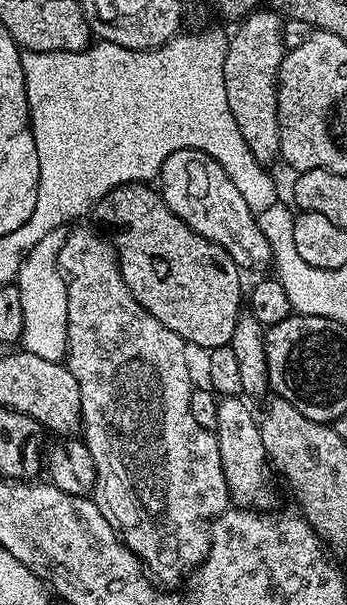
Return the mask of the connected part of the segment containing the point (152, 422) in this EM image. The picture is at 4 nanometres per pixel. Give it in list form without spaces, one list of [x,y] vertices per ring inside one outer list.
[[[71,228],[67,232],[64,247],[60,247],[58,267],[62,270],[63,277],[66,278],[66,290],[68,291],[68,335],[66,336],[64,364],[72,371],[72,375],[76,375],[82,408],[80,433],[92,455],[92,463],[96,467],[96,483],[92,500],[94,506],[100,511],[100,515],[104,515],[104,519],[108,519],[110,526],[120,534],[122,542],[142,560],[143,566],[163,586],[178,587],[182,576],[185,573],[193,574],[206,557],[206,552],[210,550],[210,534],[207,526],[205,524],[202,526],[202,521],[213,522],[214,518],[226,512],[232,505],[228,483],[224,479],[224,467],[220,463],[220,447],[213,432],[200,427],[200,423],[192,419],[192,410],[188,407],[192,382],[190,382],[190,365],[186,362],[186,352],[188,352],[186,342],[180,335],[176,335],[176,331],[168,331],[168,327],[164,327],[160,319],[156,319],[148,311],[144,311],[140,303],[136,303],[136,299],[128,291],[118,270],[118,254],[115,253],[113,245],[101,232],[90,229],[73,230]]]

